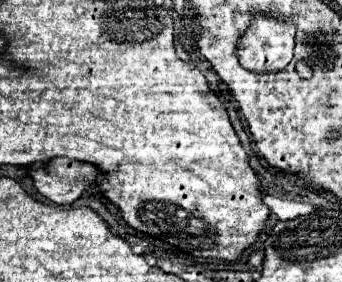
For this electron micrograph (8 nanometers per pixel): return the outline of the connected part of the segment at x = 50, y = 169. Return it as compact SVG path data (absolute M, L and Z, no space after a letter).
M55 158L49 166L31 170L33 186L57 206L73 204L91 184L103 176L93 164Z

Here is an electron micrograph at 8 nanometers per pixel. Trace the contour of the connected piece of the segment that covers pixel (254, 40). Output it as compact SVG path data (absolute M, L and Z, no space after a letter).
M267 12L255 14L253 22L249 24L247 32L237 40L237 58L239 64L251 72L265 74L265 72L281 72L293 60L295 48L296 26L292 23L275 20L267 16Z

